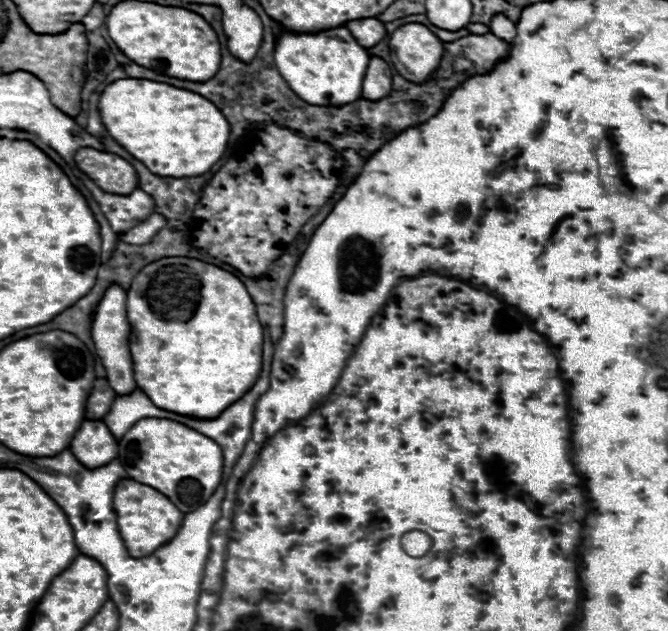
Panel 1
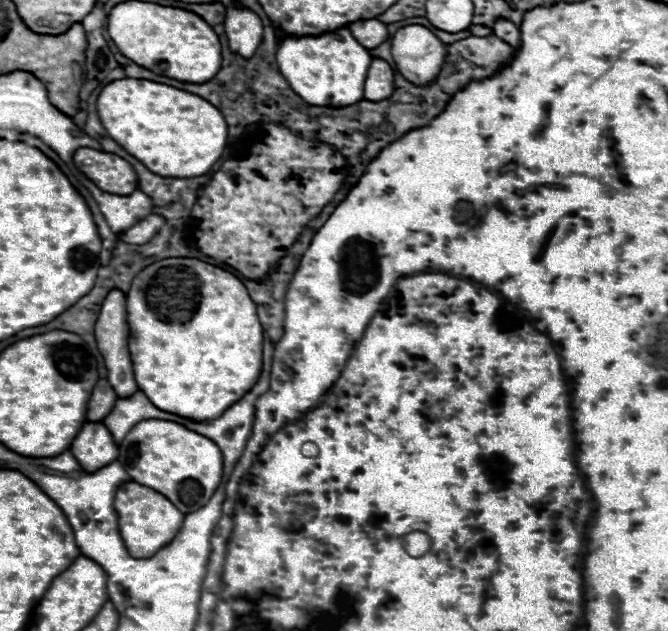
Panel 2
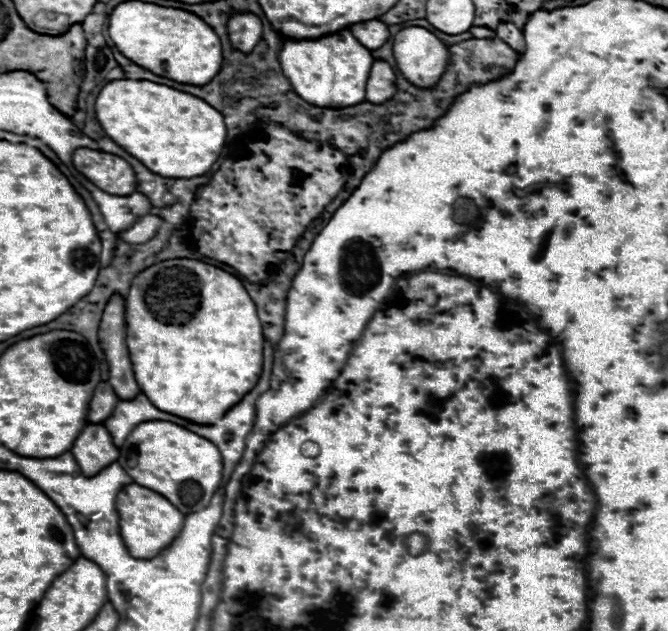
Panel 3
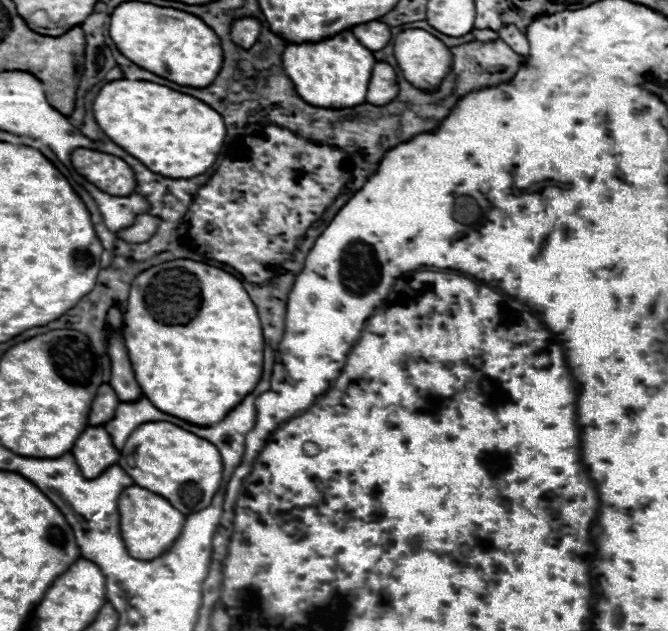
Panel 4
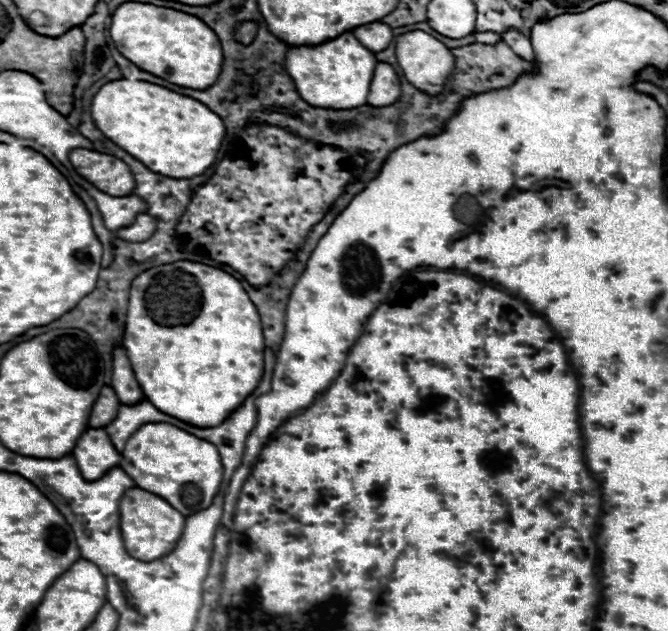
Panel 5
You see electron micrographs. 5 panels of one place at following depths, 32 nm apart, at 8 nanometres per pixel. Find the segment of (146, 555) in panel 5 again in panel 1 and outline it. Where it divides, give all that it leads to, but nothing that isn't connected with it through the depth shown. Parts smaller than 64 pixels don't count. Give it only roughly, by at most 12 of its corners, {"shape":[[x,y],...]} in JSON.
{"shape":[[132,478],[112,504],[130,556],[152,554],[180,528],[164,494]]}

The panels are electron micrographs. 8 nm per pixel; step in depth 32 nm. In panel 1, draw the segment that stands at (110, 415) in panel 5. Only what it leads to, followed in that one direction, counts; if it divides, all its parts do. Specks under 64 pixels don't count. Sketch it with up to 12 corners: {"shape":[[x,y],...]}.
{"shape":[[106,378],[94,382],[86,418],[102,420],[108,414],[116,392]]}

